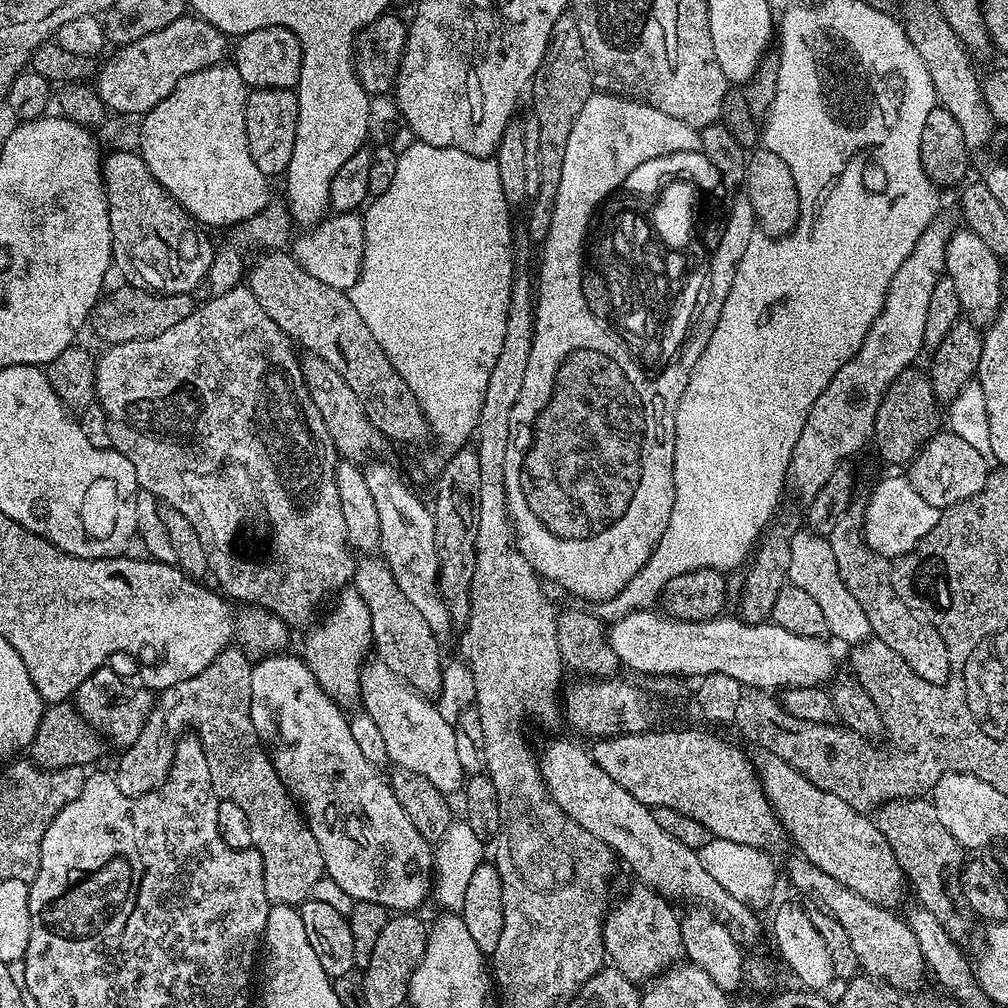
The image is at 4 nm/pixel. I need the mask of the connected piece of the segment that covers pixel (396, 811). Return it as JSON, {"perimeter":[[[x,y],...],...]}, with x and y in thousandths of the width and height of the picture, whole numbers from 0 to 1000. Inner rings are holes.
{"perimeter":[[[297,650],[278,655],[266,667],[267,656],[255,654],[248,669],[248,712],[272,764],[286,782],[290,793],[302,807],[308,823],[319,843],[324,872],[341,879],[350,895],[375,895],[393,907],[405,907],[427,889],[431,877],[430,838],[403,812],[403,804],[395,800],[389,779],[376,770],[374,759],[363,756],[359,743],[347,729],[342,703],[328,694],[315,681],[312,669]]]}

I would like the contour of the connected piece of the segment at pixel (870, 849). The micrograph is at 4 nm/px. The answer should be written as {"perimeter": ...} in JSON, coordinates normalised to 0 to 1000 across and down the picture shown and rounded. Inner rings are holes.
{"perimeter":[[[754,744],[749,747],[748,765],[754,782],[762,794],[766,807],[779,823],[781,832],[790,836],[789,844],[798,849],[812,863],[819,863],[827,875],[835,875],[847,887],[876,901],[888,902],[899,885],[897,865],[887,851],[887,843],[864,809],[847,804],[828,788],[823,788],[788,764],[772,748]]]}

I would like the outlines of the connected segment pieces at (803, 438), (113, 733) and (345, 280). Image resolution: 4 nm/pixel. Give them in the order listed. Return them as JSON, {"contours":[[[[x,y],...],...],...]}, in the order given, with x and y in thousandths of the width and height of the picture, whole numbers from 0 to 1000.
{"contours":[[[[930,216],[922,222],[915,232],[915,236],[911,236],[911,240],[899,256],[899,260],[895,260],[895,264],[887,272],[877,297],[877,307],[873,309],[871,315],[867,315],[855,343],[829,368],[827,375],[823,375],[819,387],[815,387],[815,391],[812,391],[812,399],[808,399],[808,403],[804,403],[804,411],[796,423],[796,431],[792,431],[792,438],[788,438],[788,446],[780,473],[781,483],[790,484],[790,492],[795,498],[801,498],[810,493],[812,486],[823,475],[823,470],[827,470],[829,463],[844,457],[846,455],[844,452],[857,439],[865,437],[871,403],[875,403],[877,392],[885,382],[886,375],[895,371],[897,366],[906,364],[910,360],[909,352],[918,348],[919,307],[923,304],[923,292],[927,290],[931,272],[937,270],[938,244],[945,229],[946,223],[936,216]]],[[[104,661],[93,665],[81,681],[77,681],[73,691],[75,703],[85,712],[90,722],[99,727],[108,739],[111,738],[115,744],[127,742],[141,728],[141,720],[145,720],[145,712],[151,706],[153,690],[148,684],[136,681],[134,678],[126,679],[111,661]]],[[[356,209],[335,210],[318,217],[314,226],[295,233],[292,253],[304,269],[323,284],[347,287],[361,263],[361,216]]]]}

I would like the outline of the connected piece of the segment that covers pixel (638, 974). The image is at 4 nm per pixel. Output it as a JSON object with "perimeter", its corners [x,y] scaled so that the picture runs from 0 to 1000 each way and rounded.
{"perimeter":[[[634,875],[628,876],[628,881],[604,900],[599,910],[599,946],[605,953],[606,959],[612,960],[621,970],[628,974],[642,974],[648,968],[663,963],[668,956],[679,948],[677,938],[677,923],[675,909],[666,901],[664,894],[656,889],[649,881],[642,881]]]}

